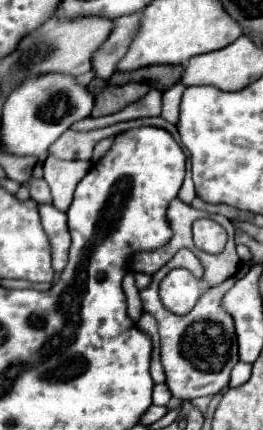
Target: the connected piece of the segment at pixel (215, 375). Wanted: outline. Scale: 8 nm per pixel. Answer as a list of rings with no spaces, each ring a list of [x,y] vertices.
[[[179,250],[159,272],[153,274],[151,284],[139,292],[141,302],[143,302],[143,312],[153,314],[159,324],[161,364],[163,364],[165,376],[167,376],[167,386],[173,392],[173,396],[179,400],[193,400],[199,396],[211,396],[229,384],[231,370],[239,362],[233,320],[221,308],[221,298],[235,284],[235,278],[229,278],[223,284],[209,288],[207,292],[201,294],[201,298],[197,300],[197,304],[193,306],[193,310],[189,314],[177,316],[177,314],[171,314],[169,310],[165,310],[159,296],[157,296],[161,278],[173,268],[185,268],[195,278],[203,278],[203,268],[201,268],[199,260],[195,258],[195,254],[191,250]]]

